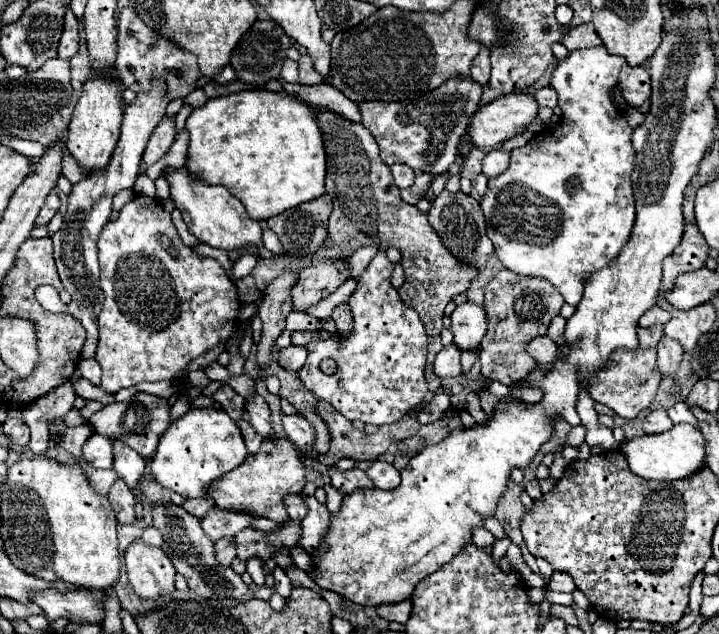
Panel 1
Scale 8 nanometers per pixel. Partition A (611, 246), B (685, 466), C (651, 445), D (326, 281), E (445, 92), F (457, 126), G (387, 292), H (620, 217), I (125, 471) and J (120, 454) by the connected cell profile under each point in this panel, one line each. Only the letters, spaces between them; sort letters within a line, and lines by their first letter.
A H
B C
D
E F
G
I J

